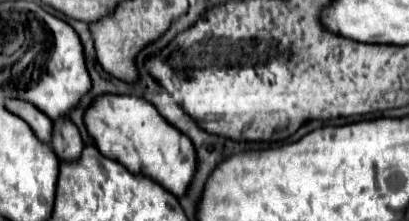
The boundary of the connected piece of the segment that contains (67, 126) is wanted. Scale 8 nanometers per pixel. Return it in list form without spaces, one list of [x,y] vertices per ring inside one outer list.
[[[57,117],[53,121],[53,133],[51,133],[51,147],[55,155],[61,161],[73,161],[83,151],[83,139],[79,135],[77,125],[69,117]]]

